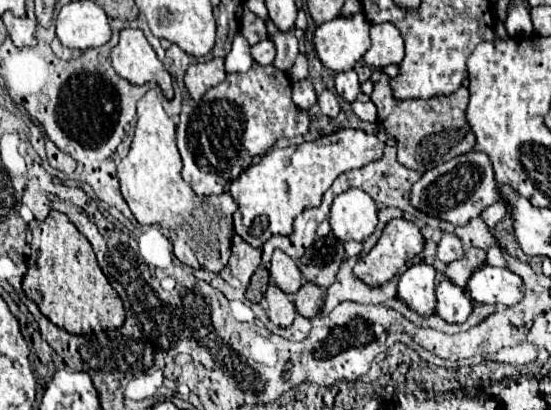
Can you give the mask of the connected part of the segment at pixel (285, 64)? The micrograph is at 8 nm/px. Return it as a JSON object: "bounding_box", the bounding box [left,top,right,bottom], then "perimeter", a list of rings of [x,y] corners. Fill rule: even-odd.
{"bounding_box":[268,21,298,71],"perimeter":[[[268,21],[268,31],[272,33],[272,41],[276,45],[276,59],[274,59],[274,67],[288,71],[298,55],[298,39],[292,33],[280,33],[272,21]]]}

